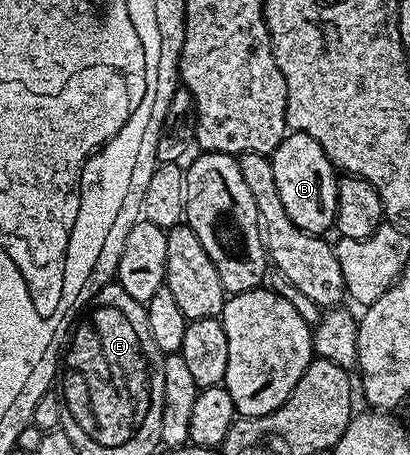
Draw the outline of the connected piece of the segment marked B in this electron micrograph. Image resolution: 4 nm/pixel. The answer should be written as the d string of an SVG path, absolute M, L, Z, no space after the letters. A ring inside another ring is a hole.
M290 132L274 150L270 163L272 176L276 176L276 192L280 192L280 204L284 204L288 220L292 220L292 224L304 232L325 235L325 230L334 226L338 211L339 175L324 148L320 148L312 136Z

